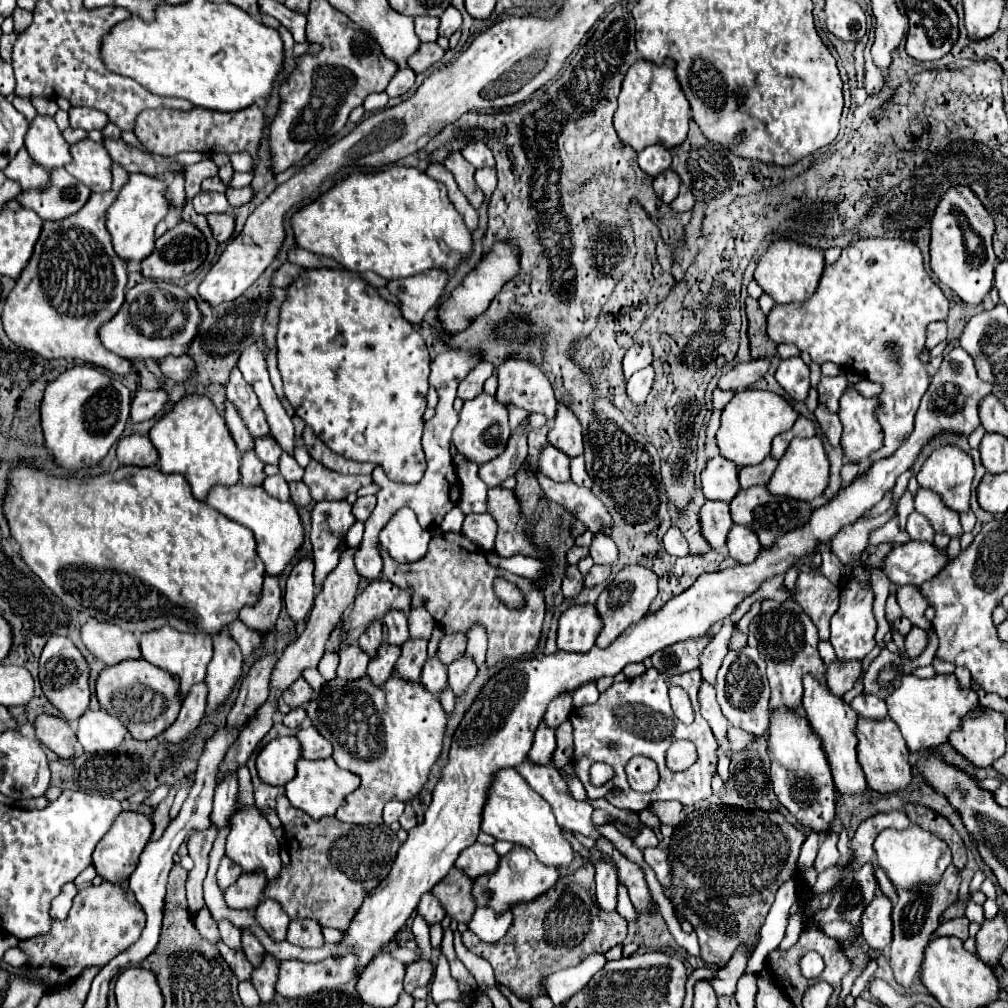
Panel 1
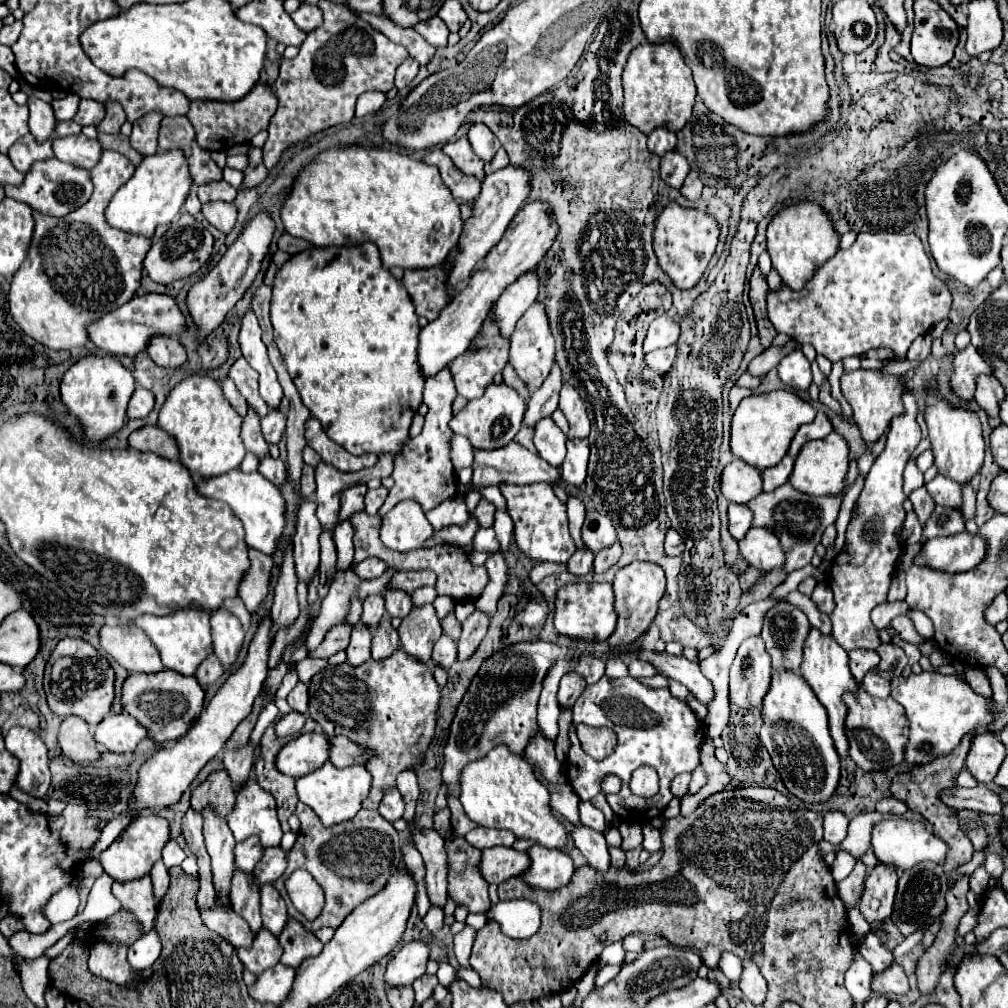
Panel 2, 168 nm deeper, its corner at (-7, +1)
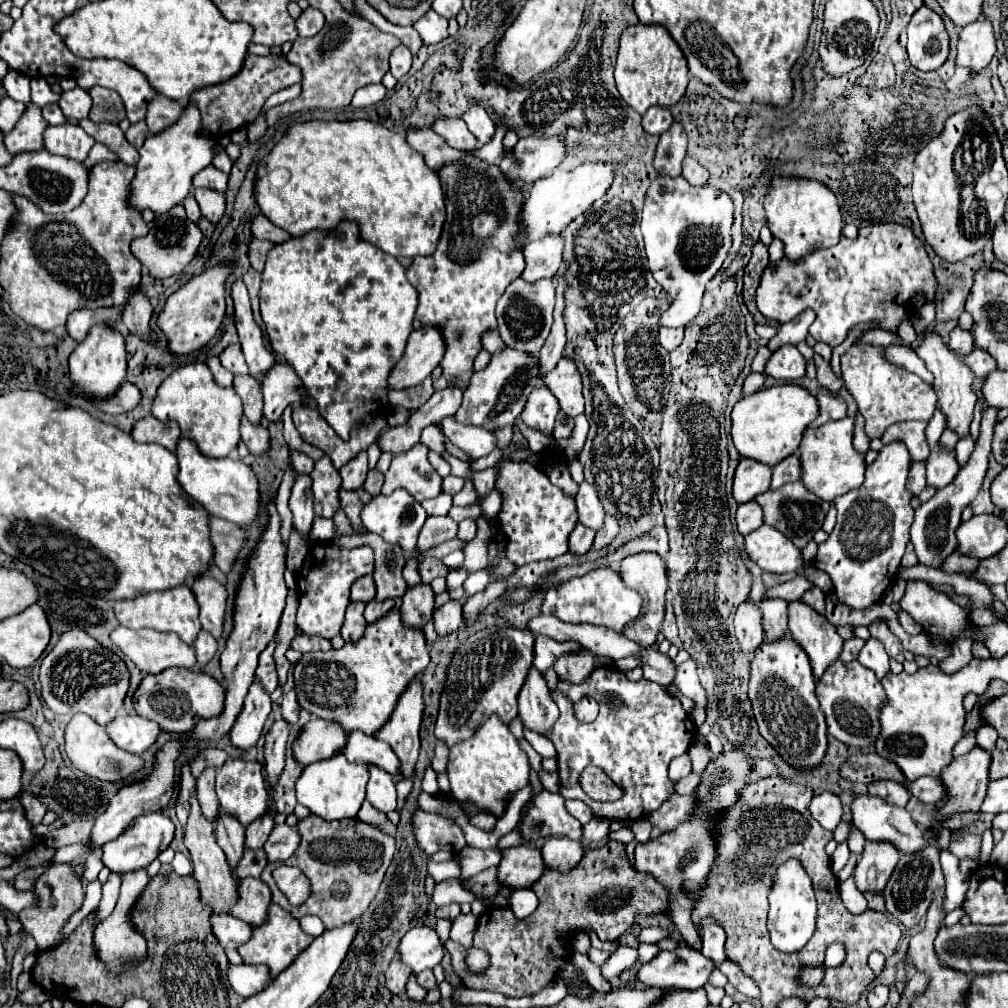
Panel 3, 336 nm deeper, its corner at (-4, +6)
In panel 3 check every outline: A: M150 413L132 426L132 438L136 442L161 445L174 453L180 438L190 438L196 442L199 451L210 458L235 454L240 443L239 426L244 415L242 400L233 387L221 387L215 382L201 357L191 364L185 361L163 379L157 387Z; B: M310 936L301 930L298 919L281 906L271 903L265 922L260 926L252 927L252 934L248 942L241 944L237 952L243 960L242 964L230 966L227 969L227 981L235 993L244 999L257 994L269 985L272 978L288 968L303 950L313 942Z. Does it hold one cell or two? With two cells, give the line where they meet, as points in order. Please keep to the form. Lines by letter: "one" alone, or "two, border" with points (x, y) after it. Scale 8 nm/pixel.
A: two, border (151, 415), (162, 421), (173, 420), (182, 436)
B: two, border (243, 963), (263, 964), (272, 977)

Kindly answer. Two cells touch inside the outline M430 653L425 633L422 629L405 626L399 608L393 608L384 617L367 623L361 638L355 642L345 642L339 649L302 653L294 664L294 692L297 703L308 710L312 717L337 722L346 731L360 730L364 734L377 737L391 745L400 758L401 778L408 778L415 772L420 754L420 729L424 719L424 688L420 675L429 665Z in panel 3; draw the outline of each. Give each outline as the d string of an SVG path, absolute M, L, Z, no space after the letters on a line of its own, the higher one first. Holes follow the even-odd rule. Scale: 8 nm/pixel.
M393 608L384 617L367 623L361 638L355 642L345 642L339 649L302 653L294 664L294 692L297 703L308 710L312 717L337 722L346 731L360 730L364 734L376 735L381 726L389 721L389 716L397 700L408 689L408 684L424 673L429 665L430 653L425 633L422 629L405 626L399 608Z
M420 677L408 684L401 694L389 721L376 733L378 740L391 745L393 752L400 758L401 778L408 778L415 772L420 754L420 729L424 719L424 688Z

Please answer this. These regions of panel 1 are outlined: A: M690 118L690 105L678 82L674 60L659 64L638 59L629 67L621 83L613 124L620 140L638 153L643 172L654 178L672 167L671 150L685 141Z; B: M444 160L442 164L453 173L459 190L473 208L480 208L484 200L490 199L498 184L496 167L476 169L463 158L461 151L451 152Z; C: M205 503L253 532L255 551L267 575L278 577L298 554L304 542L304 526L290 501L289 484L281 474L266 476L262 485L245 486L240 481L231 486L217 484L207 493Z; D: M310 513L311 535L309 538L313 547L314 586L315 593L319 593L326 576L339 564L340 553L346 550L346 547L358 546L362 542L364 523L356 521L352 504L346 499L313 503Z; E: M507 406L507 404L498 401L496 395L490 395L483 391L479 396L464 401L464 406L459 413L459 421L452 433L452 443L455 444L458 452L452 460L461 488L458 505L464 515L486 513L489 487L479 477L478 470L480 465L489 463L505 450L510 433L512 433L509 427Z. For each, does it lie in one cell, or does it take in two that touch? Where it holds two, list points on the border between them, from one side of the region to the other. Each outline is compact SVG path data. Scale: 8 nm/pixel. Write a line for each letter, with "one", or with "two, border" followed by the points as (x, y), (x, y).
A: two, border (670, 150), (659, 143), (650, 143), (637, 152)
B: two, border (476, 169), (473, 174), (474, 180), (485, 199)
C: two, border (262, 485), (270, 495), (289, 501)
D: two, border (356, 521), (344, 534), (343, 543), (346, 546)
E: two, border (458, 451), (469, 459), (479, 465)

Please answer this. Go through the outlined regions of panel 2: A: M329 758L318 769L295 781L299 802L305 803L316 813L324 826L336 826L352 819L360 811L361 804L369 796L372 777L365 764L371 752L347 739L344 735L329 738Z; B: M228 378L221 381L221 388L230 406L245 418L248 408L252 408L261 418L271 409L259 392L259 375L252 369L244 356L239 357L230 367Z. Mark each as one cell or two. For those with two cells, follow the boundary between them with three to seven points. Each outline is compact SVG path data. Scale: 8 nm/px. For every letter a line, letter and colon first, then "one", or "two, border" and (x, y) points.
A: two, border (327, 760), (337, 767), (356, 763), (364, 765)
B: two, border (228, 378), (238, 392), (249, 407)

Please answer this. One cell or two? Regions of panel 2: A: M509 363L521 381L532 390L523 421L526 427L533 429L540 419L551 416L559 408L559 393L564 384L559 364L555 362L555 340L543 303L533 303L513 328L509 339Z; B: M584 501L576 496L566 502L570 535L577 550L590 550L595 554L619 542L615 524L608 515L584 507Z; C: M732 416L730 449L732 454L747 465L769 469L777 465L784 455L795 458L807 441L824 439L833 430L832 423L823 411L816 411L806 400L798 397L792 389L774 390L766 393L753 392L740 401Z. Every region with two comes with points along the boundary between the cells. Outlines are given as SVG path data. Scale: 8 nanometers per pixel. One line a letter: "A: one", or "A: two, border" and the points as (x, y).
A: two, border (555, 362), (540, 386), (532, 391)
B: two, border (588, 508), (580, 528), (581, 539), (587, 549)
C: two, border (817, 412), (810, 422), (802, 424), (795, 431), (787, 448), (787, 453)

